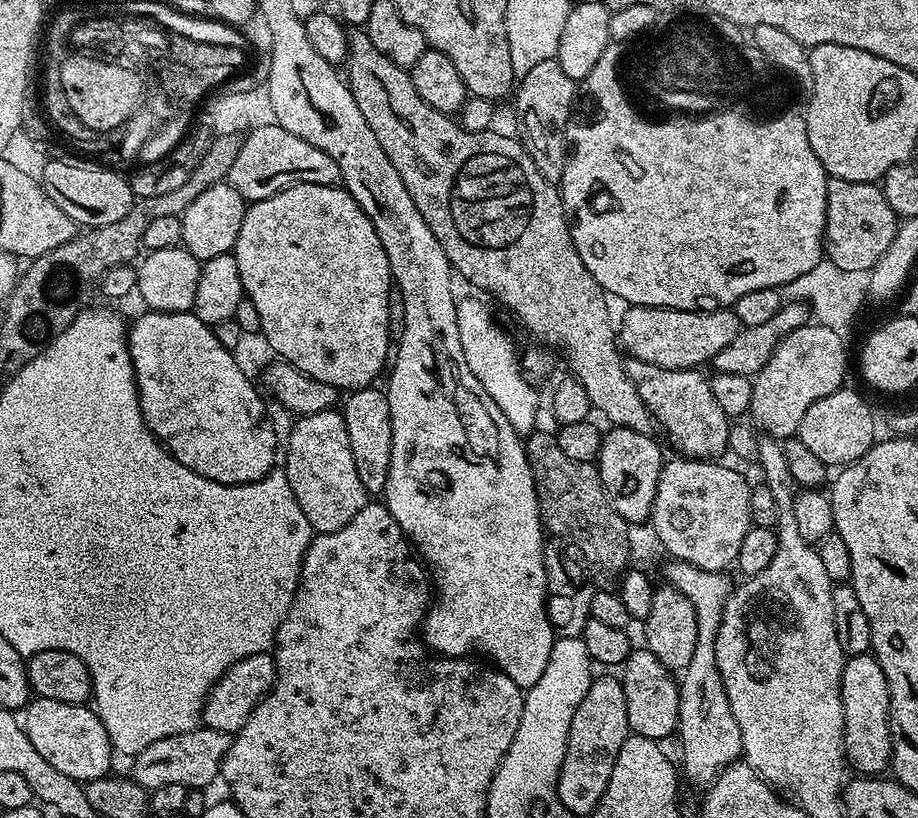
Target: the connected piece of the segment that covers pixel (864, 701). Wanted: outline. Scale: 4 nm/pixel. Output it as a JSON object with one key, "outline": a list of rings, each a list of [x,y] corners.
{"outline":[[[849,656],[842,670],[842,714],[844,755],[860,774],[880,774],[892,763],[892,727],[888,725],[888,683],[875,656]]]}

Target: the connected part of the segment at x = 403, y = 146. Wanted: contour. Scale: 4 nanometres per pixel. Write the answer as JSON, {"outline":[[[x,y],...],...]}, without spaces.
{"outline":[[[349,31],[347,68],[346,83],[354,94],[354,102],[358,102],[358,110],[362,110],[362,118],[370,122],[370,130],[382,142],[382,150],[386,150],[390,162],[394,162],[394,170],[402,174],[402,182],[406,182],[418,214],[426,218],[426,226],[434,230],[434,238],[446,250],[453,273],[501,300],[542,343],[568,352],[567,371],[586,386],[586,398],[590,398],[597,413],[601,412],[609,420],[609,425],[655,437],[656,419],[642,398],[638,398],[638,390],[624,369],[618,328],[608,309],[609,297],[594,274],[586,270],[586,262],[578,258],[559,187],[538,174],[538,166],[534,166],[519,139],[491,130],[471,132],[460,127],[449,113],[434,110],[418,94],[409,69],[390,62],[370,42],[367,31]]]}

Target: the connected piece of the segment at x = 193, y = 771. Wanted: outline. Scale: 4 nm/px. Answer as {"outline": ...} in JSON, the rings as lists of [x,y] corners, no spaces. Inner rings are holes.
{"outline":[[[197,726],[194,730],[162,738],[146,750],[142,750],[131,761],[131,779],[143,788],[153,789],[158,786],[182,786],[189,790],[207,789],[212,779],[220,776],[220,767],[232,745],[233,733],[219,732],[213,728]]]}

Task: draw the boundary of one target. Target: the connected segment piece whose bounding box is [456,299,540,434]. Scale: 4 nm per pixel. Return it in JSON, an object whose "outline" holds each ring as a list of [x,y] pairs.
{"outline":[[[461,299],[456,305],[456,313],[458,338],[462,338],[462,350],[466,354],[470,370],[474,370],[474,378],[478,378],[478,382],[482,382],[482,390],[486,390],[486,394],[490,394],[490,398],[498,402],[498,410],[506,414],[506,419],[516,432],[532,432],[538,424],[536,415],[540,412],[540,396],[531,384],[533,381],[526,375],[518,352],[516,356],[515,342],[496,325],[491,310],[480,300]]]}

